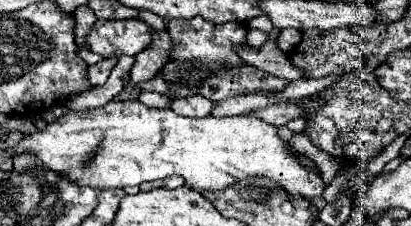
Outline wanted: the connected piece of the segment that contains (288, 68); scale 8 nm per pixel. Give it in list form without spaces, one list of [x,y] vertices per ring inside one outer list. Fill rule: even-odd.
[[[274,27],[270,32],[270,38],[268,42],[262,46],[262,50],[252,50],[248,46],[240,46],[238,54],[244,62],[248,62],[250,66],[256,66],[268,74],[274,74],[278,78],[286,78],[286,80],[300,80],[304,78],[304,70],[296,70],[296,66],[292,66],[288,62],[288,56],[284,52],[280,52],[276,48],[276,38],[280,34],[281,30]]]

